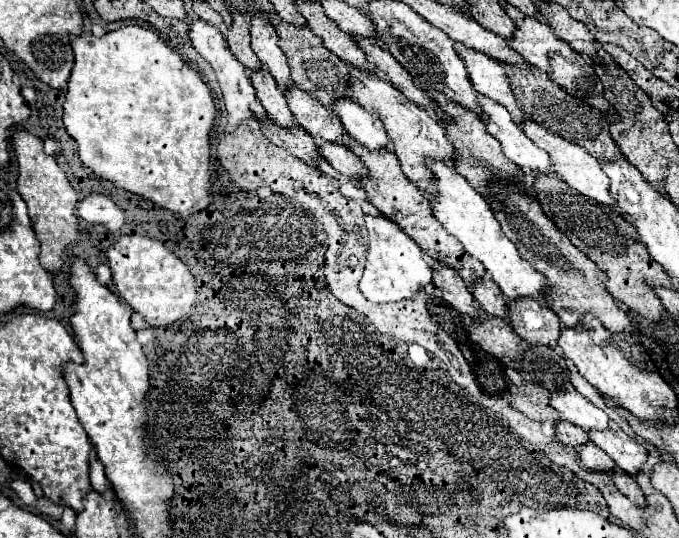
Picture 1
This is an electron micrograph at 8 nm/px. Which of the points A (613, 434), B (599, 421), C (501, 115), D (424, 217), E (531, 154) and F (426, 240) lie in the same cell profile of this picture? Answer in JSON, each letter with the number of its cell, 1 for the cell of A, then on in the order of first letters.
{"A":1,"B":2,"C":3,"D":4,"E":3,"F":4}

